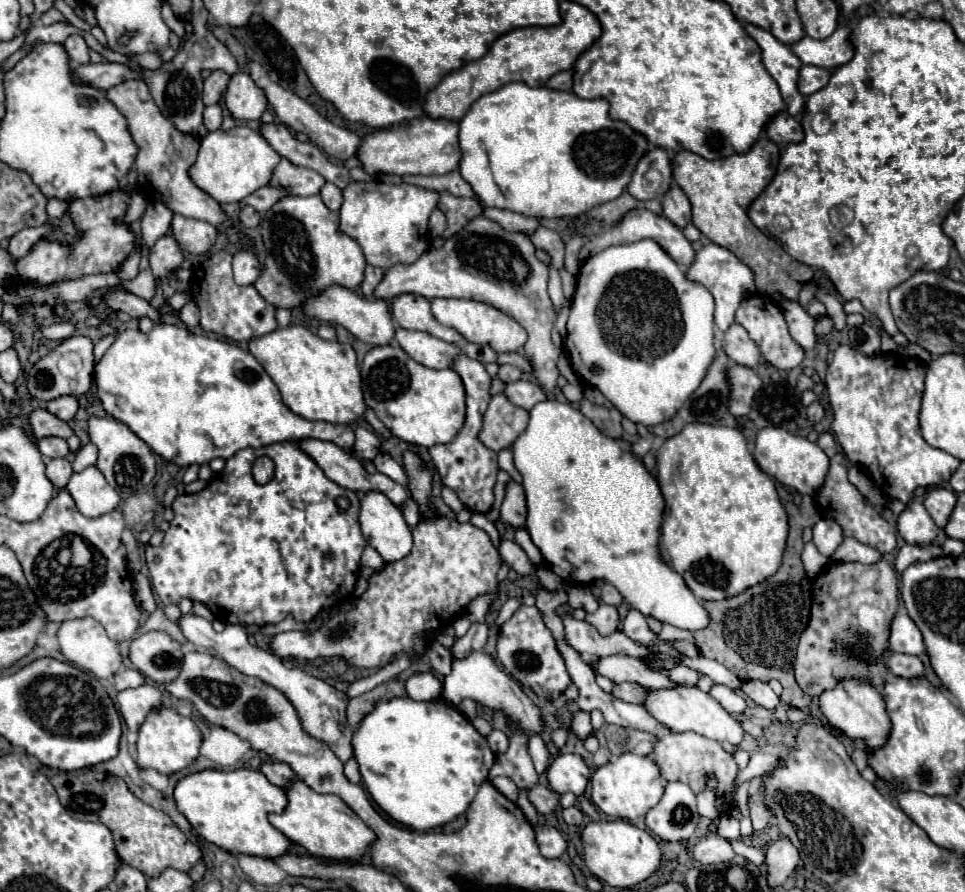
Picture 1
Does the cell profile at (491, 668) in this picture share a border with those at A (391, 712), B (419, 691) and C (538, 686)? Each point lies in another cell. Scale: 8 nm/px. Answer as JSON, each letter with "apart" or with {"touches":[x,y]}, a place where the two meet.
{"A":{"touches":[448,703]},"B":{"touches":[441,691]},"C":{"touches":[501,665]}}

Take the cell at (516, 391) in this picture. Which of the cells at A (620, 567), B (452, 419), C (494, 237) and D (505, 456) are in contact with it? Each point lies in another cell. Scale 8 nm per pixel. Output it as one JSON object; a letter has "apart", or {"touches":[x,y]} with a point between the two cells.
{"A":{"touches":[537,403]},"B":"apart","C":{"touches":[541,386]},"D":"apart"}

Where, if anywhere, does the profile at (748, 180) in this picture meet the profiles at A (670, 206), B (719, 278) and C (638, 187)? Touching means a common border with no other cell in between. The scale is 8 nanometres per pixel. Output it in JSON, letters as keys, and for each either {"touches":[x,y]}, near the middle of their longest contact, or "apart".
{"A":{"touches":[688,199]},"B":{"touches":[738,259]},"C":{"touches":[672,169]}}

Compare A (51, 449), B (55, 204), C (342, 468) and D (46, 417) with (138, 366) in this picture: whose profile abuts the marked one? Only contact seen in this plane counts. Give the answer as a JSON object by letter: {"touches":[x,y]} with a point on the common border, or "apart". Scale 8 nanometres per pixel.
{"A":"apart","B":"apart","C":{"touches":[328,441]},"D":"apart"}

